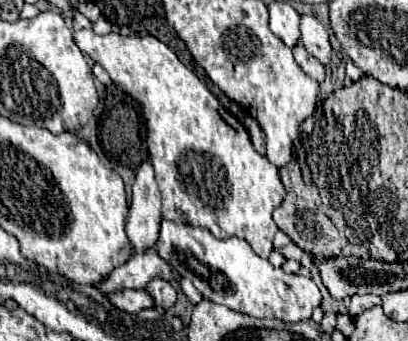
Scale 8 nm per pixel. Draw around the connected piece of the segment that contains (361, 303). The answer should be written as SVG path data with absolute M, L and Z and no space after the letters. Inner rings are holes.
M355 295L355 297L351 297L347 311L349 311L351 317L357 317L359 313L363 313L363 311L375 307L375 305L381 305L379 297L375 297L375 295Z

